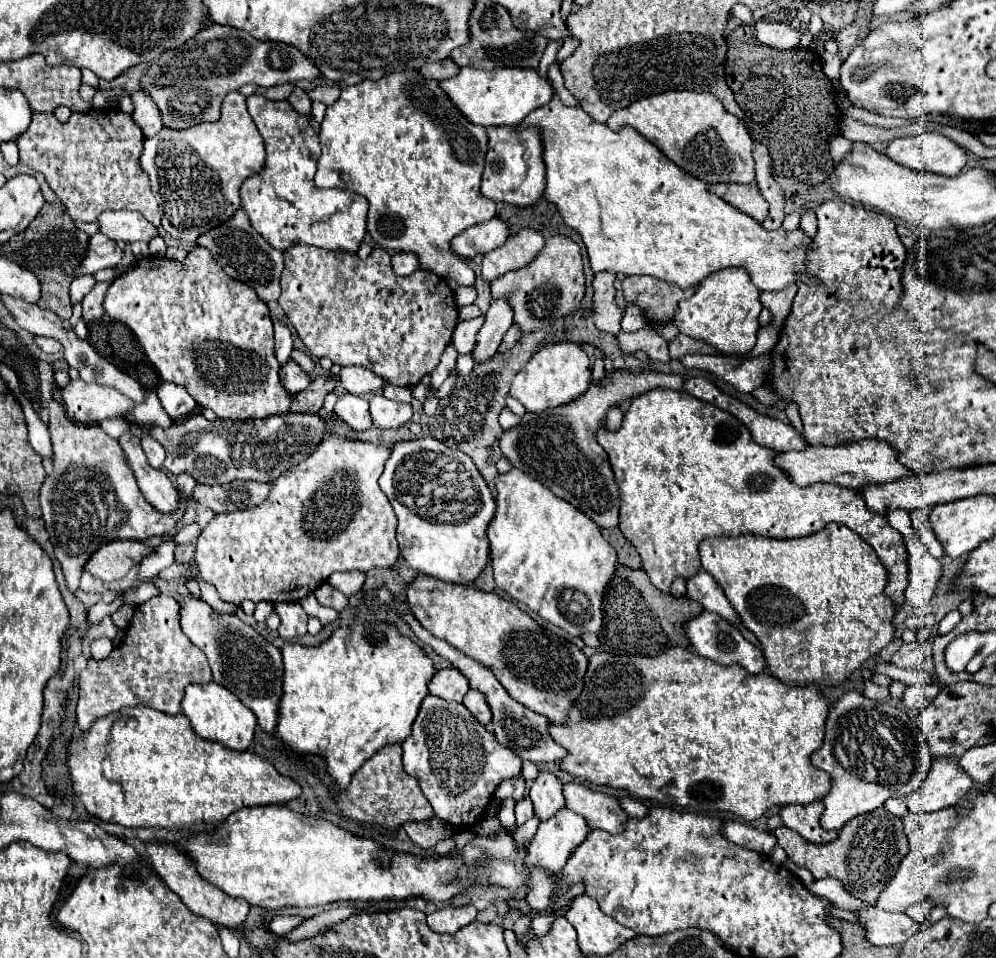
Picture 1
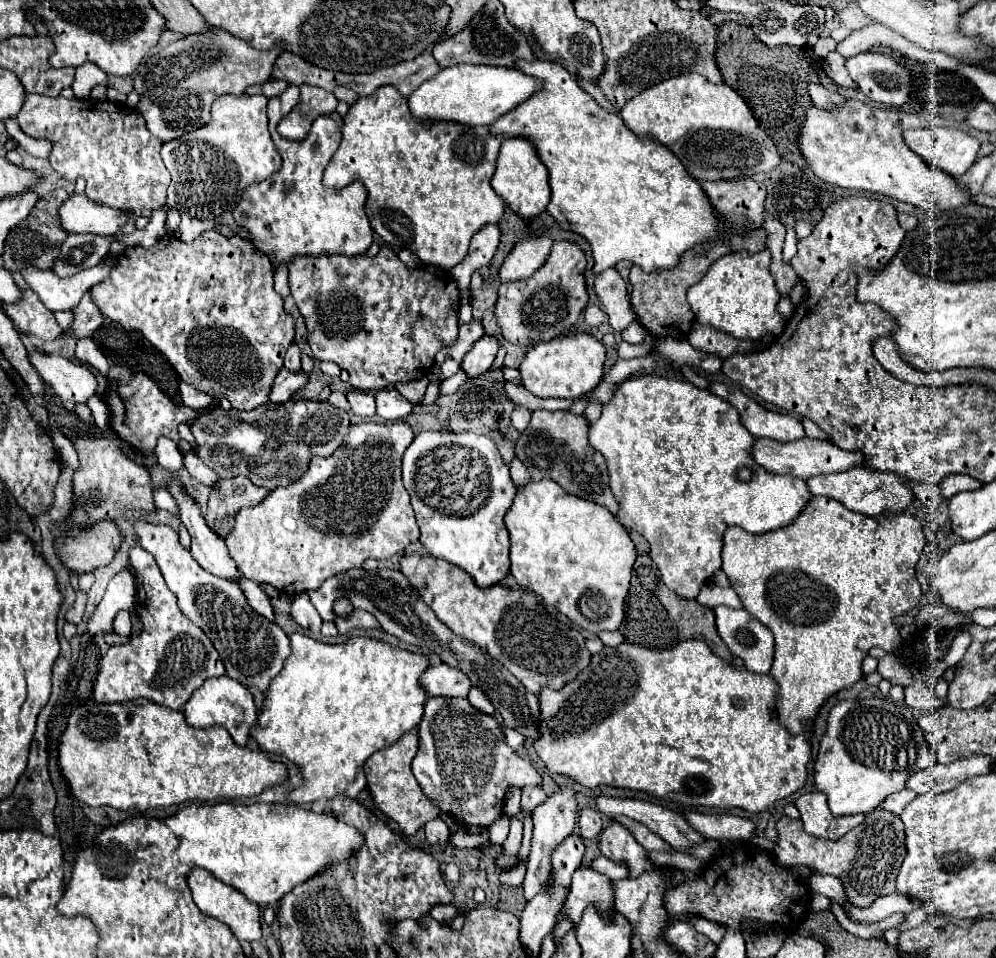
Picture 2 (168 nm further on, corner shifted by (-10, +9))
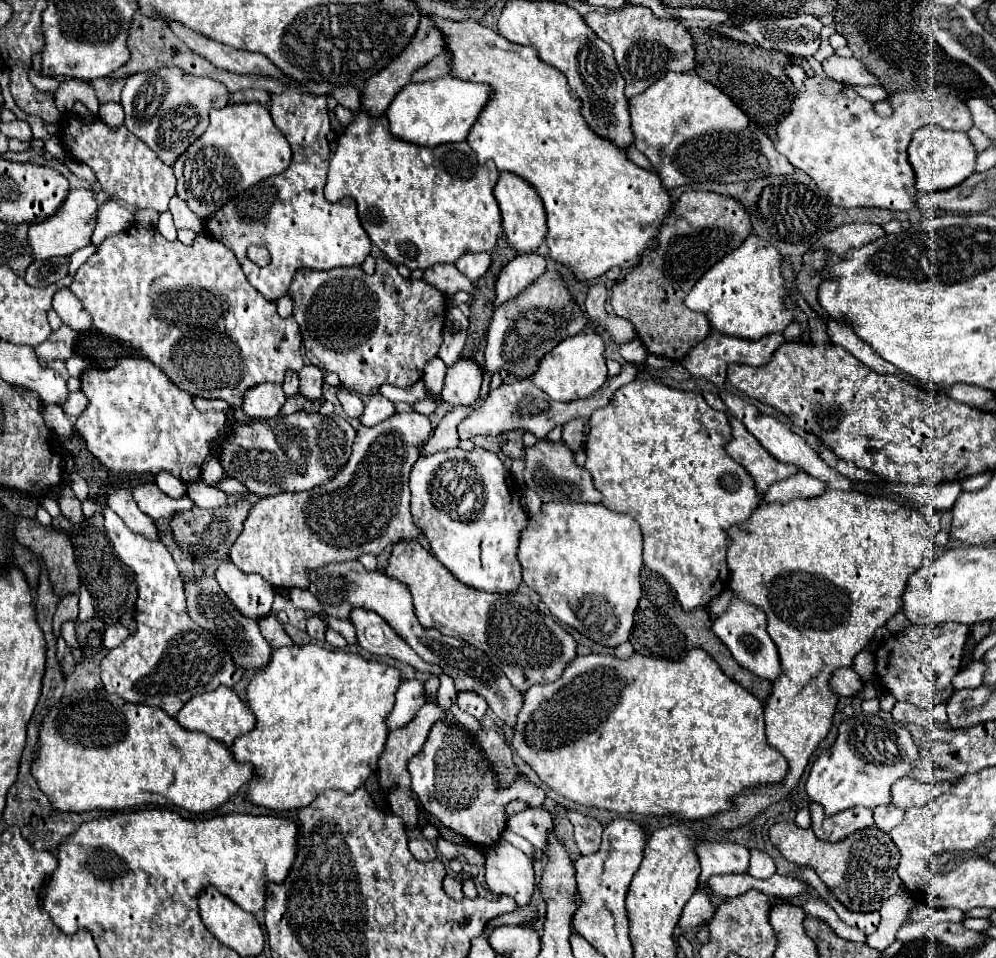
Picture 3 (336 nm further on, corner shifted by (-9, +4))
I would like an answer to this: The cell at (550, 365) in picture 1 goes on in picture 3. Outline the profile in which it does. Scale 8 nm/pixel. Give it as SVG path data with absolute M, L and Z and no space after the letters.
M581 331L575 337L563 339L547 357L543 357L539 365L539 373L531 377L531 381L543 389L555 401L573 401L593 395L603 381L607 381L607 365L605 365L605 343L601 335L591 331Z

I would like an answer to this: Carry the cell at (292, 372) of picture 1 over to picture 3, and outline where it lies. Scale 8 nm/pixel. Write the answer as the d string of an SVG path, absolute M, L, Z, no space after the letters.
M261 383L251 389L247 389L247 395L243 397L241 411L257 421L265 421L267 417L275 417L285 403L285 395L281 385L273 383Z

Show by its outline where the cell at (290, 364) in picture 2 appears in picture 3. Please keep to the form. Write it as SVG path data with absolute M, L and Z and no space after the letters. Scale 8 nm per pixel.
M287 373L287 379L283 383L283 391L285 391L285 397L295 397L299 393L297 373Z

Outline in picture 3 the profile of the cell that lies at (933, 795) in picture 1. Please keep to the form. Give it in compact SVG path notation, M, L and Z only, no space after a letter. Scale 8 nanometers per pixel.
M893 803L889 805L883 805L883 807L877 807L875 811L875 827L889 833L893 827L897 827L903 819L903 809L897 809Z

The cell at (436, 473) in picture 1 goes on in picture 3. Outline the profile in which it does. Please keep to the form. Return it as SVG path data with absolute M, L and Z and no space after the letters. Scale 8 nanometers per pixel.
M447 449L429 457L419 457L411 469L411 515L415 525L427 535L435 557L465 585L487 593L509 593L521 583L521 565L517 559L519 539L529 523L521 507L521 495L501 459L485 449Z

